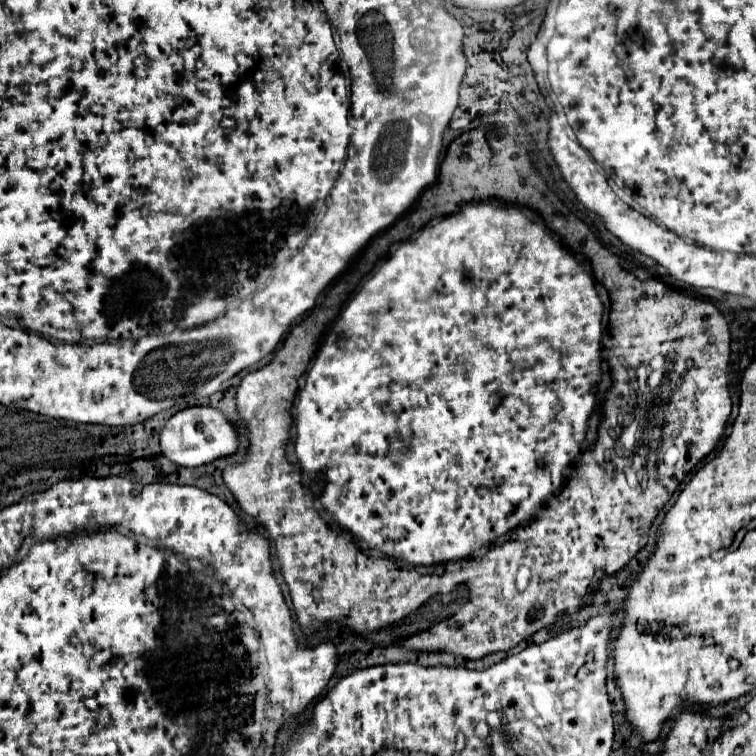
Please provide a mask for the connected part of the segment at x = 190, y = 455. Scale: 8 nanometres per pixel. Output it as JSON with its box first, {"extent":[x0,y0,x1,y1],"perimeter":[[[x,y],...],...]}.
{"extent":[160,407,238,467],"perimeter":[[[186,407],[178,413],[174,413],[164,429],[160,431],[160,449],[166,459],[170,459],[176,465],[184,467],[198,467],[206,465],[218,457],[232,455],[238,445],[238,437],[234,433],[234,425],[212,407]]]}

